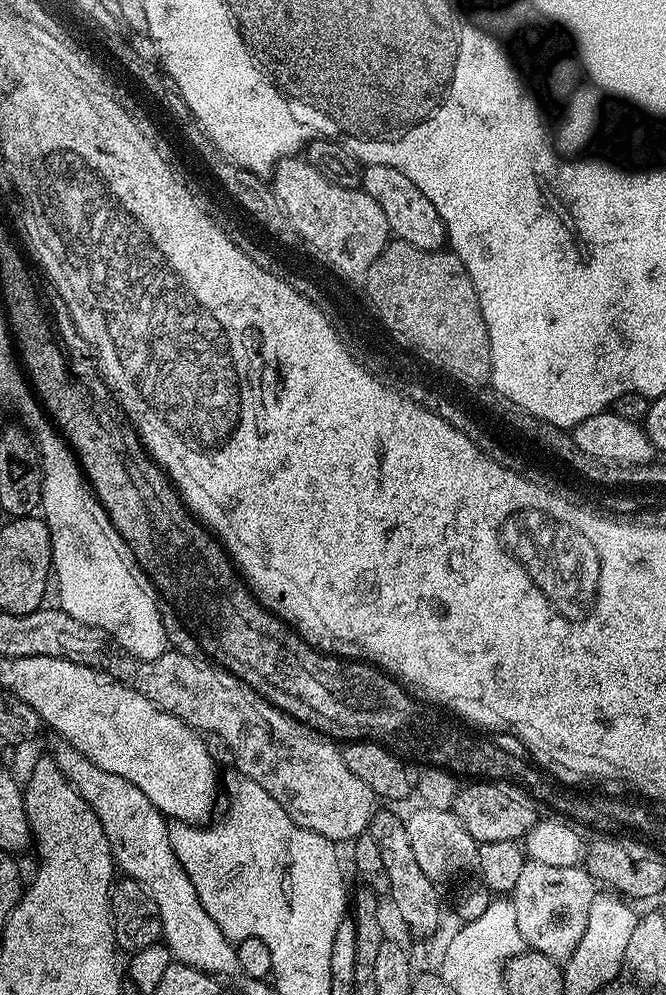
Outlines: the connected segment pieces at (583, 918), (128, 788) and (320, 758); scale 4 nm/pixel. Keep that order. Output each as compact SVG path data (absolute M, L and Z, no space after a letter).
M529 859L522 866L522 874L518 874L518 882L510 893L525 945L554 961L569 960L582 942L582 934L586 934L590 902L594 902L597 891L597 881L593 880L591 871L583 867L546 866L546 862Z
M60 742L54 753L56 765L64 771L64 777L82 794L82 798L95 810L102 822L108 842L112 845L114 860L122 864L125 877L137 880L147 888L158 906L158 923L164 927L163 943L168 945L179 963L189 964L209 976L228 978L239 973L240 962L236 944L222 934L218 922L204 908L194 882L190 880L170 842L169 821L134 786L110 770L102 770L90 761L73 744Z
M310 744L310 770L302 772L284 772L284 776L270 782L269 794L290 814L298 826L314 834L322 834L333 842L340 840L355 841L357 837L369 831L372 819L378 812L376 793L358 778L358 774L346 766L344 753L338 746Z

